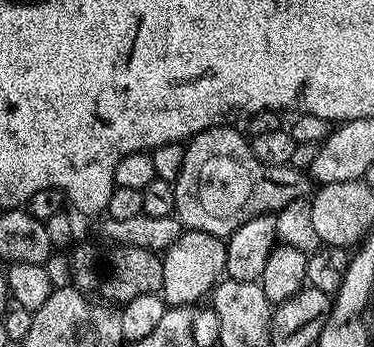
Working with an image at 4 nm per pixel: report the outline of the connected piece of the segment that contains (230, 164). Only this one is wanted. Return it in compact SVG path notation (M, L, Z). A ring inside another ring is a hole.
M224 123L221 125L214 125L211 129L203 129L195 137L190 138L185 145L185 163L181 163L181 175L177 175L174 181L175 194L177 195L177 207L175 208L175 216L187 229L196 229L197 231L205 231L209 235L217 235L224 239L230 237L233 231L237 231L237 227L241 227L241 223L249 223L249 219L253 219L257 215L276 214L280 209L284 209L289 203L300 200L304 196L303 193L309 186L309 177L306 172L298 169L292 169L290 165L266 165L261 163L261 159L257 159L257 155L253 155L251 150L250 140L245 136L242 137L235 129L230 129L230 124Z

